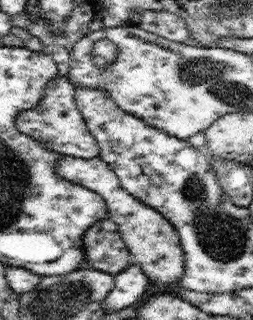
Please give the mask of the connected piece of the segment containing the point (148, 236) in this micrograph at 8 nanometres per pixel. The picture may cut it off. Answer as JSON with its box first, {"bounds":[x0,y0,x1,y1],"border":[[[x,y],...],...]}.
{"bounds":[56,155,184,288],"border":[[[63,155],[56,165],[56,172],[76,184],[86,186],[86,189],[95,191],[106,202],[109,218],[118,227],[118,233],[130,252],[130,265],[140,265],[144,275],[156,285],[166,285],[169,288],[179,286],[180,278],[184,275],[184,250],[179,234],[158,210],[130,195],[121,186],[118,176],[106,161],[102,161],[100,157],[80,159]]]}

